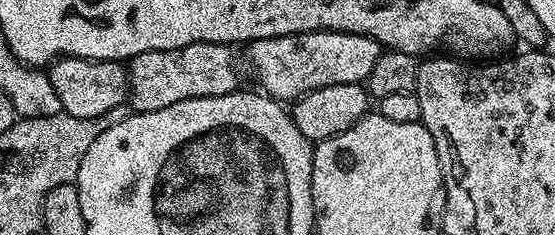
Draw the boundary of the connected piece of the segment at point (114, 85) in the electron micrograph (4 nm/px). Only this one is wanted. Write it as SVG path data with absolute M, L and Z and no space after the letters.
M61 56L48 66L46 75L61 100L62 112L84 120L122 106L130 94L128 68L118 60Z

